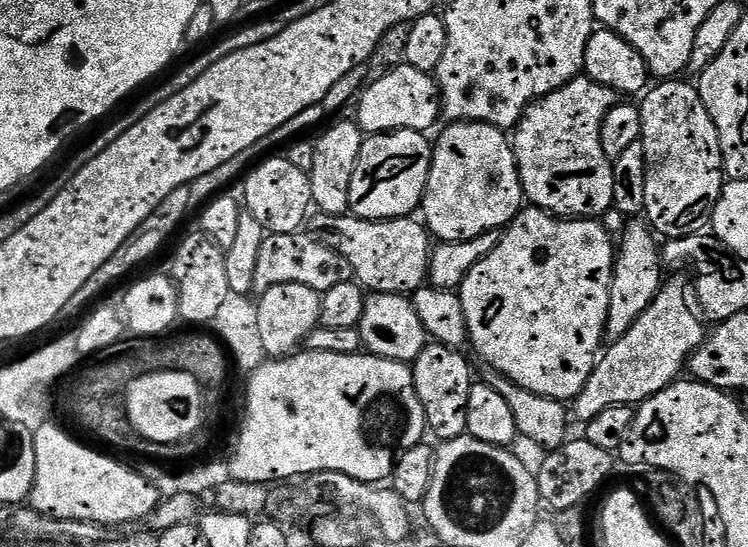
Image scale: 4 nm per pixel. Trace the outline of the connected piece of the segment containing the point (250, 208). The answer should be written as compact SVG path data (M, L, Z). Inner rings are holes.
M283 155L264 160L244 180L243 207L261 224L265 233L290 234L305 227L313 211L310 178ZM309 211L309 212L308 212Z

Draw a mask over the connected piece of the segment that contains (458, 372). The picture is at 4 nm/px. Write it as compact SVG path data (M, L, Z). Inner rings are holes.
M430 342L418 354L416 360L411 361L410 367L414 378L414 390L418 394L418 402L422 402L424 411L424 423L427 431L437 436L437 441L453 440L465 435L468 431L466 426L466 402L470 402L470 390L474 383L472 368L468 365L468 360L464 357L463 351L455 348L447 348L444 344Z

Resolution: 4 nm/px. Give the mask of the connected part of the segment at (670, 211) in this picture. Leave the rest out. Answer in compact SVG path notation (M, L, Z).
M668 78L657 84L660 84L657 88L649 87L643 93L644 101L639 101L638 104L642 118L639 144L646 154L646 198L643 215L661 237L664 235L668 240L677 240L683 236L703 233L709 227L712 212L720 200L720 191L726 183L724 159L714 118L710 118L710 110L706 110L702 102L699 87L695 83L687 84L684 78Z

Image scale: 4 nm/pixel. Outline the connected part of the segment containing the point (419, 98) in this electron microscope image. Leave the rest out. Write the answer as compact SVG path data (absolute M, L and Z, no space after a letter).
M403 63L399 68L389 68L387 72L375 78L377 80L373 84L371 81L358 96L360 109L354 113L354 119L359 124L361 132L379 134L410 130L428 134L431 133L432 127L437 127L436 119L441 119L442 109L433 73L414 70L414 66Z

